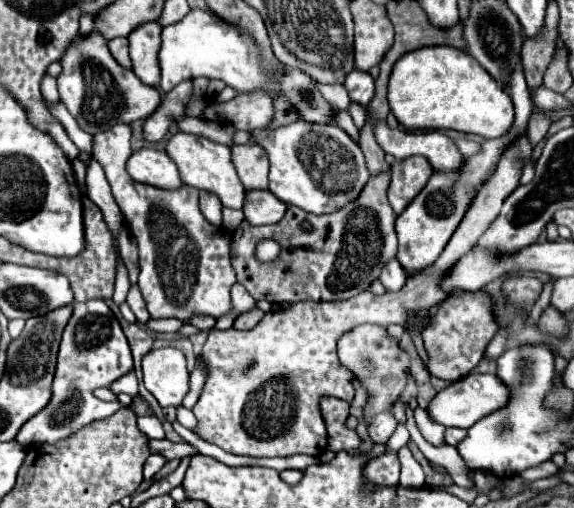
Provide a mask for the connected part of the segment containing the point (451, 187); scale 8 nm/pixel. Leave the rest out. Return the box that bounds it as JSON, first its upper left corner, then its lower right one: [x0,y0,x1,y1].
[396,65,532,275]

